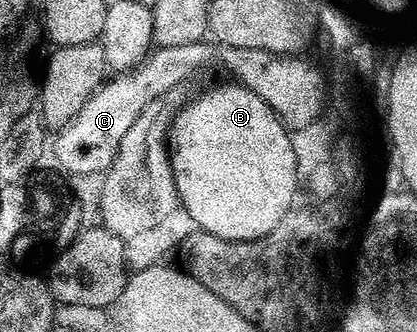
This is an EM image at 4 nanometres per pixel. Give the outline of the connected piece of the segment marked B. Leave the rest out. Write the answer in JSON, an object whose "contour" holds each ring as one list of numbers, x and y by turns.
{"contour":[[242,85,215,91,189,104,176,114,171,128,171,162,181,205,185,206,200,230,220,239,258,239,294,206,293,194,299,190,291,131,262,97]]}

